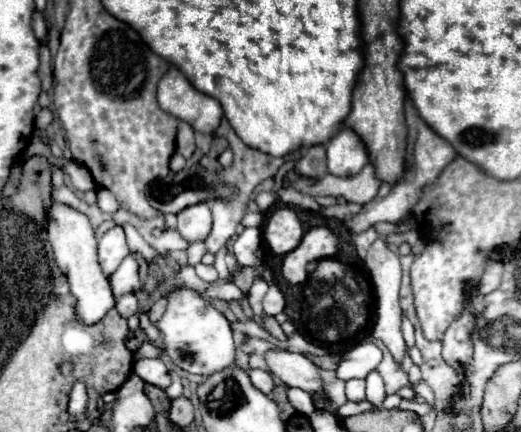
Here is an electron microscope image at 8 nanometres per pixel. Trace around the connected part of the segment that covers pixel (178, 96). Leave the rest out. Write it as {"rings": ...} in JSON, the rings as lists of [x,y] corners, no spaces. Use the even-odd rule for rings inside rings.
{"rings":[[[170,66],[158,82],[158,104],[162,110],[204,134],[212,134],[222,118],[218,100],[198,92],[176,66]]]}

